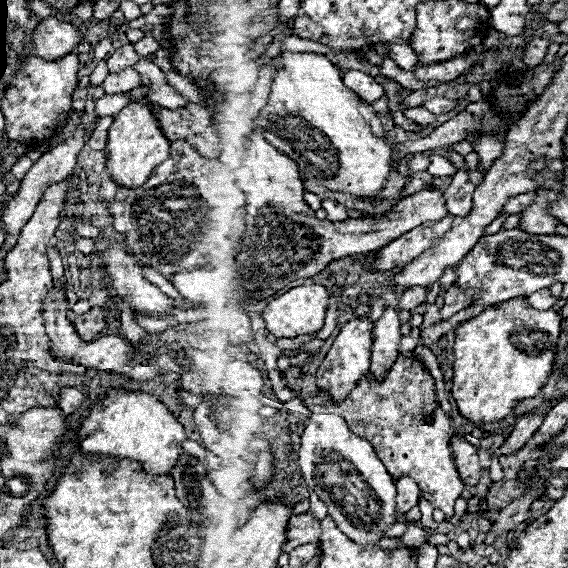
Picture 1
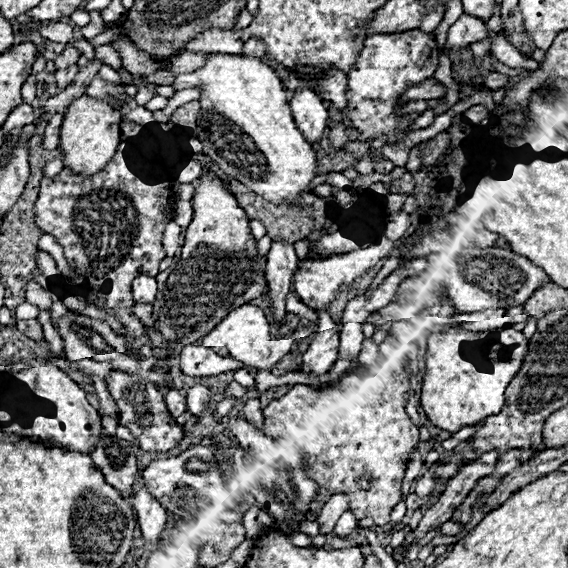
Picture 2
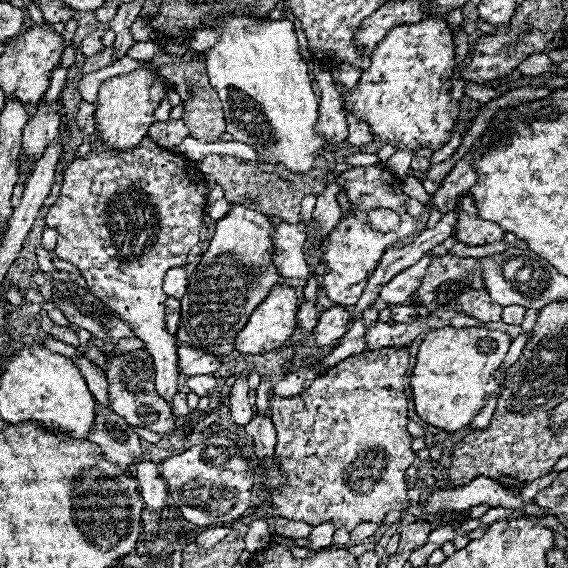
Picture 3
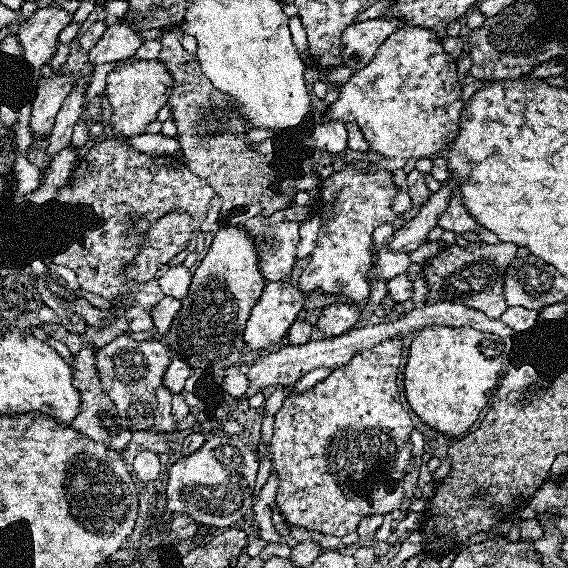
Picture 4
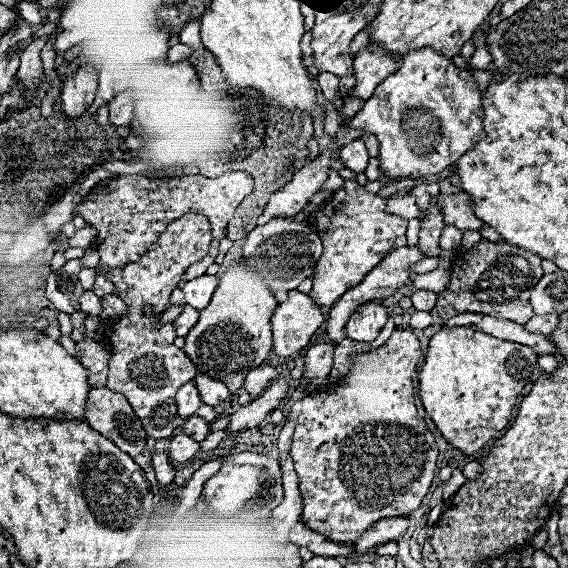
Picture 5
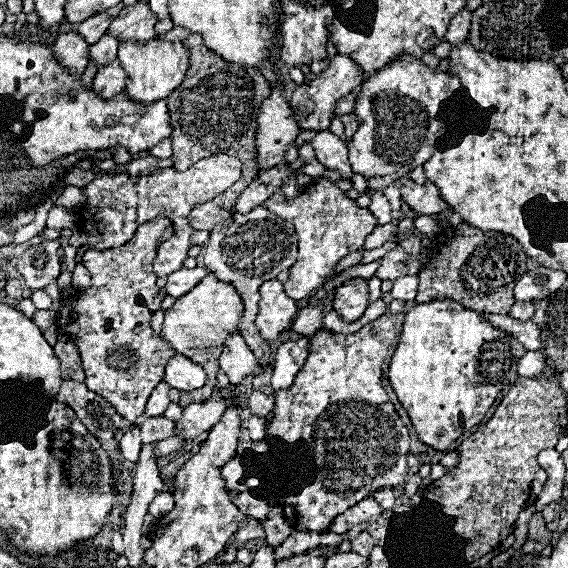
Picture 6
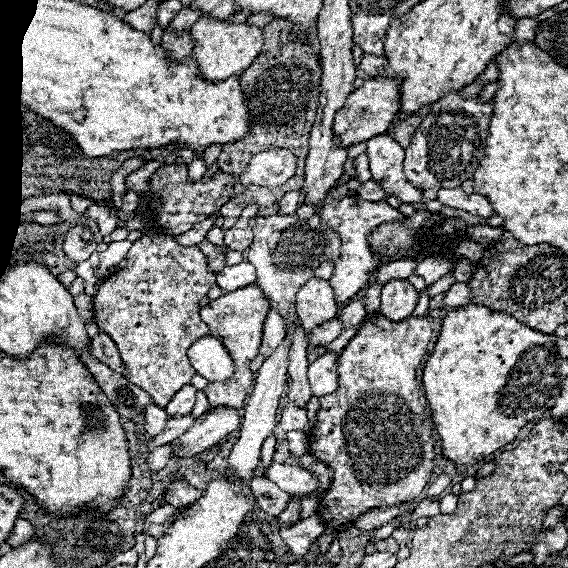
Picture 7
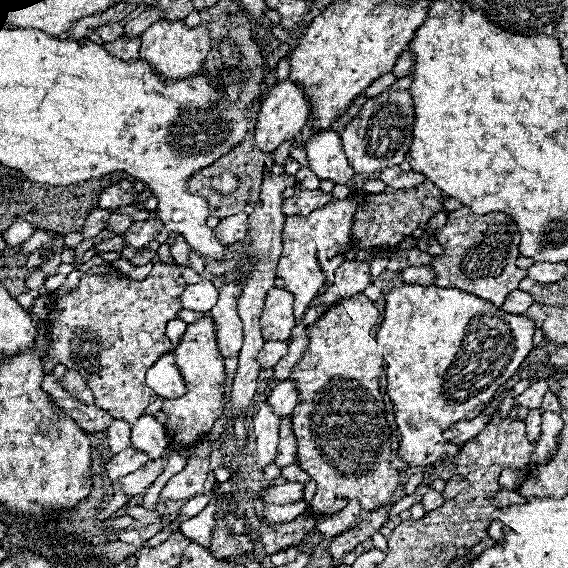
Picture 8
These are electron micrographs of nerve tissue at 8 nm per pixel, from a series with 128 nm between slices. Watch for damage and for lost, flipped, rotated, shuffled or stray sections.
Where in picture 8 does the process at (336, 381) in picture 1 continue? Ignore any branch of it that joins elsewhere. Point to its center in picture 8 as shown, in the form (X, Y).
(353, 278)

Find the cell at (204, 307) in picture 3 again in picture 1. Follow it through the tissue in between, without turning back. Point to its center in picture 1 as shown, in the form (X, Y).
(286, 242)

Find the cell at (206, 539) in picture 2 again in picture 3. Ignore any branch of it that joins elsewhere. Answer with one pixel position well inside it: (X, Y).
(213, 565)

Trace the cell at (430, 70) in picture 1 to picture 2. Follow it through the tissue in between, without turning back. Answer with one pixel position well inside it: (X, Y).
(430, 90)

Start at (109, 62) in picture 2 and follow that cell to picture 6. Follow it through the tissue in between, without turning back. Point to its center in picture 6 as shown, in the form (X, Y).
(178, 34)

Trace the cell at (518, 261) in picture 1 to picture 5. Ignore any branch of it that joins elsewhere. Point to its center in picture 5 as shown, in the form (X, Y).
(557, 293)

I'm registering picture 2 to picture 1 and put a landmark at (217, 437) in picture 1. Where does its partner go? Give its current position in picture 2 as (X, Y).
(143, 434)

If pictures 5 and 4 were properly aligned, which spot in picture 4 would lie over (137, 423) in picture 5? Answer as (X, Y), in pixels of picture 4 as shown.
(115, 411)

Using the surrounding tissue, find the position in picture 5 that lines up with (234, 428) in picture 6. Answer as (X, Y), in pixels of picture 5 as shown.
(256, 439)

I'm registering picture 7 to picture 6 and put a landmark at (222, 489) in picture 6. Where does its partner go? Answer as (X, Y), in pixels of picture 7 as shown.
(252, 484)

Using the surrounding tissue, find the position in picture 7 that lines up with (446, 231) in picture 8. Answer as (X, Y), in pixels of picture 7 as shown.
(501, 255)

